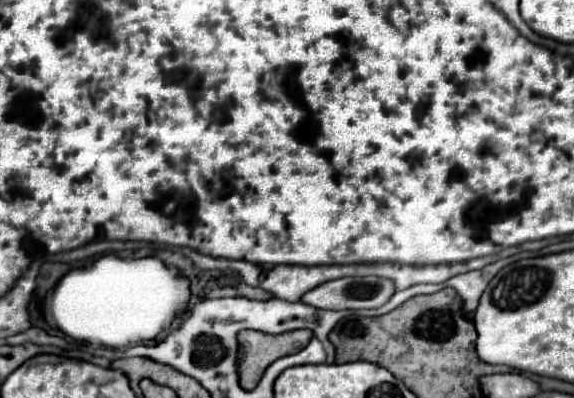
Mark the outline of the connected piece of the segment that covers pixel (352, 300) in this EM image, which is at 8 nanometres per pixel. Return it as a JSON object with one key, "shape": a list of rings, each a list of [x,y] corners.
{"shape":[[[378,276],[338,278],[308,290],[300,302],[318,310],[378,308],[394,294],[392,282]]]}

